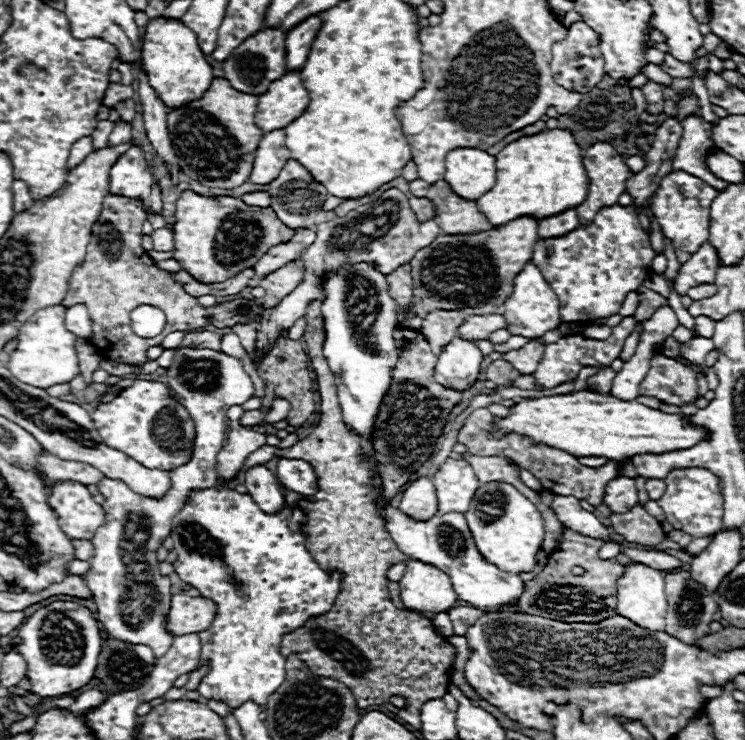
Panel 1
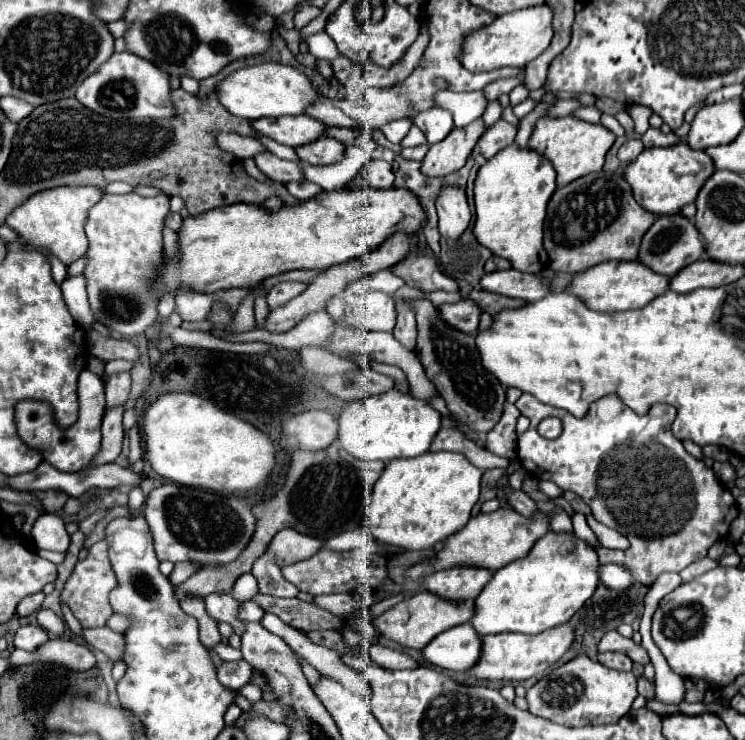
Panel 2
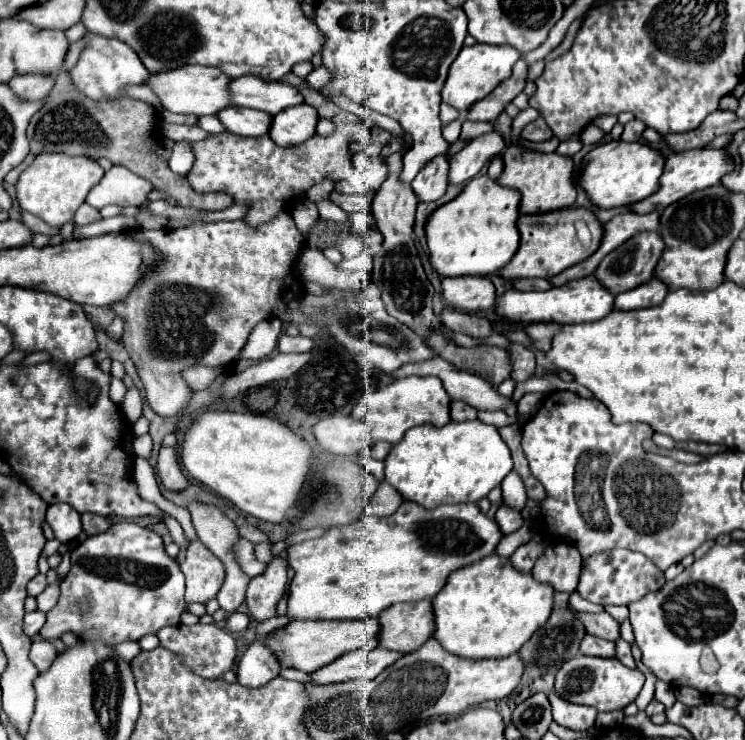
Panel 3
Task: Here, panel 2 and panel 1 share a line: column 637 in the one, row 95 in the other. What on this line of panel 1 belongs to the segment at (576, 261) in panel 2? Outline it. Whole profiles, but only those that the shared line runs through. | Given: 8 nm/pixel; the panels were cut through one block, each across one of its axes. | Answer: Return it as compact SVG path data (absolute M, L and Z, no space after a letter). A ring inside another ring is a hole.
M214 78L202 98L168 110L168 134L180 168L202 186L236 188L244 184L252 172L258 142L264 136L254 122L256 104L258 96L234 90L226 78Z

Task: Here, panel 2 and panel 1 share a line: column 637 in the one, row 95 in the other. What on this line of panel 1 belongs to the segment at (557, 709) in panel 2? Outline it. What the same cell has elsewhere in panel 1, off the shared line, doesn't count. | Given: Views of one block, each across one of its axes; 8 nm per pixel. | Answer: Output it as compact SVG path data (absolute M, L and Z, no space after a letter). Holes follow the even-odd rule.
M696 94L680 98L680 102L678 102L678 106L676 106L676 118L678 118L680 122L686 120L688 116L692 116L692 114L700 116L700 102L698 102Z

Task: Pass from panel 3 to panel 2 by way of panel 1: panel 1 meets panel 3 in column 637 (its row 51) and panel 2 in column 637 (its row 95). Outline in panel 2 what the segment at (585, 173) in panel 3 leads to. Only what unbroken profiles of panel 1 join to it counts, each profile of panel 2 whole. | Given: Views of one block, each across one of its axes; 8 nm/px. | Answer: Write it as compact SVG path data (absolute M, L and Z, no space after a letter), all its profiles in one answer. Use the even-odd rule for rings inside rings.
M686 142L668 146L668 148L646 148L636 162L624 168L624 180L632 186L632 194L644 210L662 216L676 214L682 206L696 200L702 184L712 176L714 164L704 152L692 150Z

